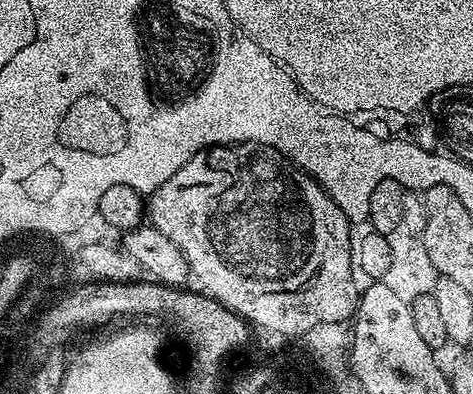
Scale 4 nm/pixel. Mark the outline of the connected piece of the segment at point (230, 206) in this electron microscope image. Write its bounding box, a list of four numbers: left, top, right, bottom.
[148,141,360,339]

